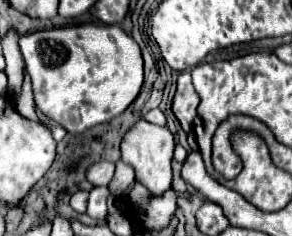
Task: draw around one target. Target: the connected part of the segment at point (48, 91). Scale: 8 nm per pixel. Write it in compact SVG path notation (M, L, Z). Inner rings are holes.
M69 26L25 34L19 40L33 80L37 110L71 134L123 114L143 84L143 56L137 42L119 26Z

